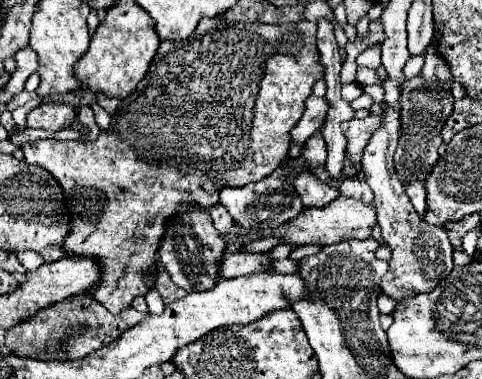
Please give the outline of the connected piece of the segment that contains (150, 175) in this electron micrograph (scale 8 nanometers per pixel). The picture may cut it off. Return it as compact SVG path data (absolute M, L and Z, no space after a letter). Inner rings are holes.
M222 17L214 19L202 19L200 27L196 29L196 35L188 37L186 41L172 43L172 41L162 41L144 79L138 83L138 87L132 93L134 101L122 99L118 109L112 115L110 127L100 131L96 141L80 143L80 141L56 141L56 139L44 139L44 141L34 141L34 143L24 143L24 159L30 165L38 165L46 169L62 187L64 201L68 211L72 211L70 219L70 231L64 237L64 249L68 255L82 255L82 257L92 257L94 261L100 263L100 279L94 285L88 295L104 305L112 315L118 315L122 309L130 307L132 299L138 295L146 295L148 289L154 287L156 275L158 275L158 247L164 239L166 233L166 223L168 219L180 215L182 211L190 209L192 205L198 207L214 207L218 205L218 193L224 187L244 187L252 181L260 181L268 175L272 175L288 157L290 149L290 129L300 121L304 109L306 109L306 99L312 93L312 85L324 75L324 65L320 63L320 53L316 49L316 23L312 21L298 21L298 23L280 23L280 25L266 25L266 23L228 23Z

